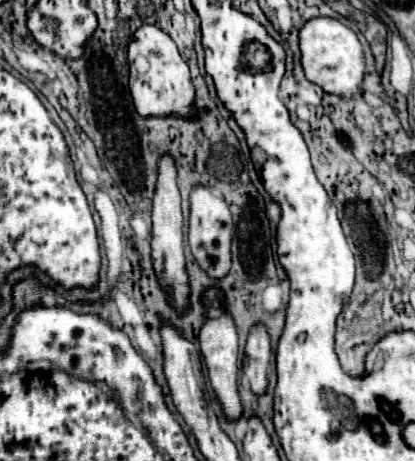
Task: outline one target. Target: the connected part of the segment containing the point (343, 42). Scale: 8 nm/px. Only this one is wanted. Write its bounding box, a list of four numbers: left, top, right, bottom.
[298,17,364,97]

